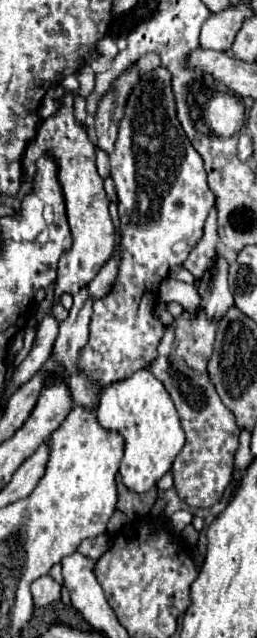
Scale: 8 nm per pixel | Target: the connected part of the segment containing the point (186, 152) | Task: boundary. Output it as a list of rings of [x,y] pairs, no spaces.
[[[157,67],[155,71],[141,75],[139,83],[127,99],[125,117],[119,125],[119,137],[111,159],[111,179],[117,185],[119,197],[119,219],[121,219],[121,243],[123,259],[119,267],[117,281],[109,295],[93,303],[91,335],[89,343],[81,351],[79,369],[83,369],[99,387],[105,387],[113,381],[131,377],[135,371],[147,367],[157,357],[157,345],[163,335],[161,321],[153,315],[157,301],[157,291],[161,281],[169,275],[175,265],[181,265],[187,255],[195,249],[203,237],[205,219],[215,203],[213,191],[207,187],[207,175],[199,153],[191,147],[185,137],[177,117],[175,117],[175,99],[171,91],[171,75],[167,69]]]

